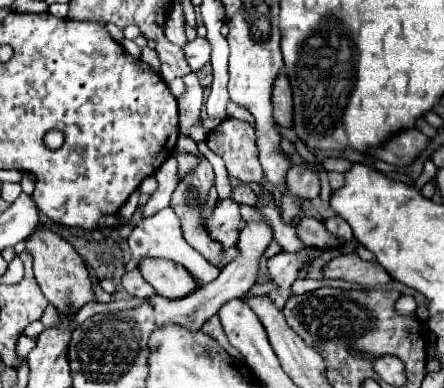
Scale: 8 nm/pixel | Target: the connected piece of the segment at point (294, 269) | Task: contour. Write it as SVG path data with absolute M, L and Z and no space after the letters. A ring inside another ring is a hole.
M300 249L294 253L288 251L280 251L276 257L268 259L268 271L272 275L272 279L278 283L278 291L268 293L270 299L278 305L284 307L286 299L290 297L290 285L294 283L294 279L298 277L298 273L314 259L322 253L324 249Z

